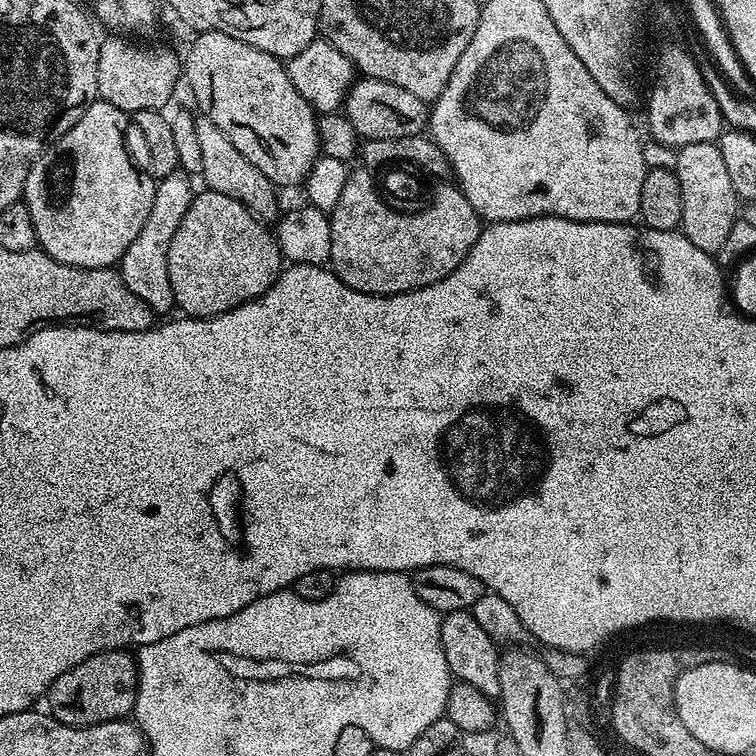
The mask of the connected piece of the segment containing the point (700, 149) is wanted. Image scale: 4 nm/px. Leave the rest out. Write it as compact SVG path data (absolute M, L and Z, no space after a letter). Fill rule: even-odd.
M715 143L691 144L678 151L678 162L674 169L678 182L682 190L682 218L679 227L682 229L684 237L698 250L709 254L715 254L722 250L722 245L726 243L726 238L730 235L730 226L738 218L738 197L734 186L730 182L730 173L726 170L726 162L722 162L722 154Z

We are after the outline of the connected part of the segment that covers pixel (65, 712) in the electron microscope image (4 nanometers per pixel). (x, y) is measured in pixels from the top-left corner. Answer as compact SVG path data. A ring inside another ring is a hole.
M131 651L99 652L86 658L86 662L78 662L78 666L66 670L66 674L59 676L48 687L47 711L64 724L77 726L119 720L127 717L136 707L137 679L138 669Z

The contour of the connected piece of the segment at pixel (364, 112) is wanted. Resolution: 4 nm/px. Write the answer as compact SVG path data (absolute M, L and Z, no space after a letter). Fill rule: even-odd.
M357 79L352 89L348 91L342 111L354 126L356 135L365 141L418 135L423 133L430 124L429 105L422 98L418 98L418 94L410 94L410 90L402 90L402 86L385 80Z

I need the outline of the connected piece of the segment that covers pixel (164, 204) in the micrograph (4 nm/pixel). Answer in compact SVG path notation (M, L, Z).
M180 170L159 177L150 218L146 218L146 226L138 230L138 238L130 242L118 265L119 274L126 286L134 295L142 298L142 302L146 302L153 313L173 311L174 308L174 290L170 290L170 278L166 274L166 254L170 250L170 238L174 238L174 230L178 230L182 218L186 218L186 210L190 210L194 195L191 183L193 181Z

